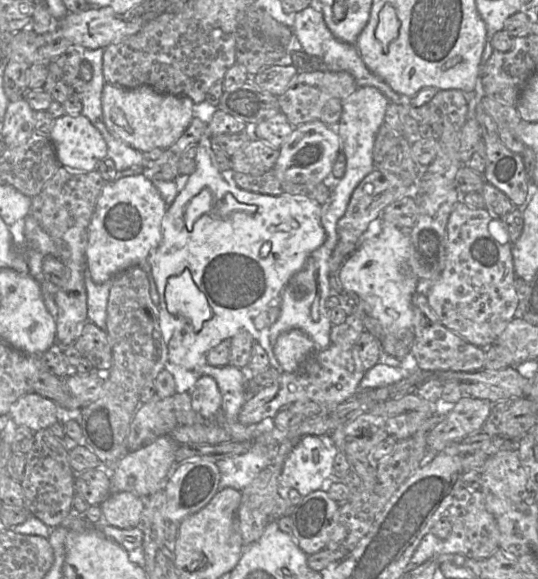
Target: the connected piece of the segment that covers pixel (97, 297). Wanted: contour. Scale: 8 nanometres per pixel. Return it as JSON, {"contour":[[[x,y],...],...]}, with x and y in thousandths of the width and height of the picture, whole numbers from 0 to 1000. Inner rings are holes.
{"contour":[[[160,461],[156,482],[162,506],[164,553],[190,570],[199,570],[199,532],[208,484],[177,489]]]}

